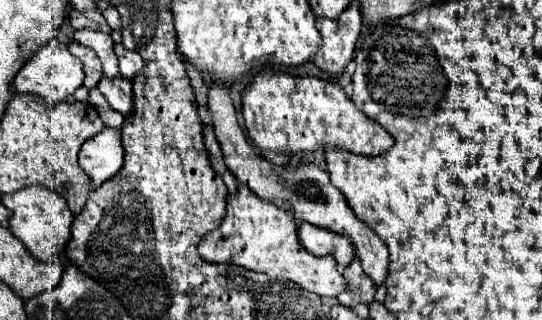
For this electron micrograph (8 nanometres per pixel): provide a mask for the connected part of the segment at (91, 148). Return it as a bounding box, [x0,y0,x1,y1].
[78,127,124,187]

